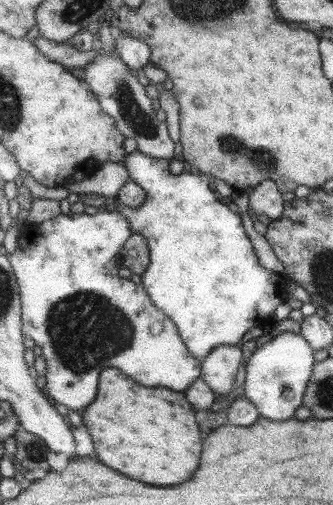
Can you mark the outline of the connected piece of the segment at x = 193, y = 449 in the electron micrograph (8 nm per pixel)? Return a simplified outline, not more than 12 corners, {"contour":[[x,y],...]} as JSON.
{"contour":[[119,368],[83,415],[101,460],[173,486],[201,458],[183,392]]}

